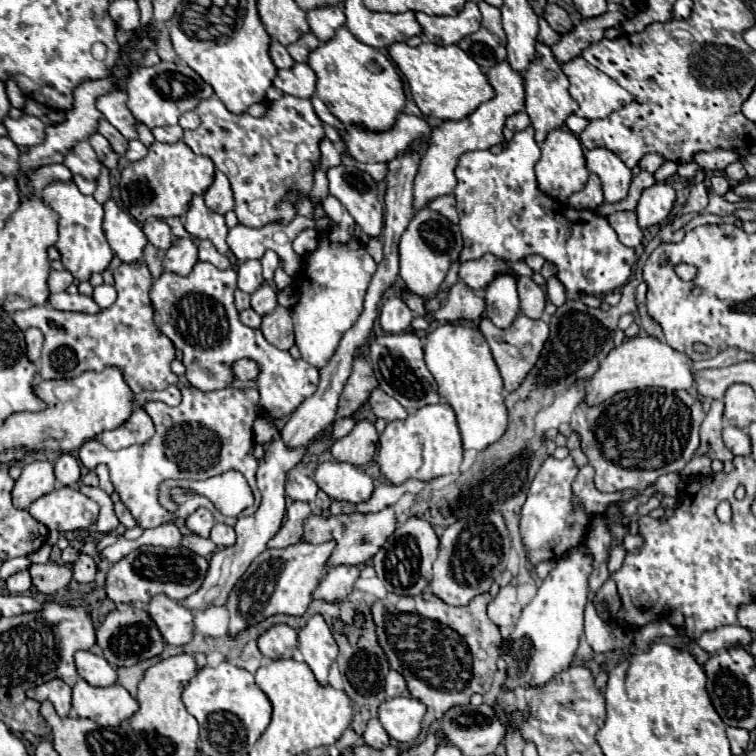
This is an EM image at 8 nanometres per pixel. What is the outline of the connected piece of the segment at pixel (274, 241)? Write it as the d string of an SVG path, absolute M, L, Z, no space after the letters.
M298 215L292 223L288 223L288 225L282 225L282 223L272 223L272 225L266 225L266 227L260 227L260 229L252 229L252 227L246 227L246 225L236 225L234 229L230 229L230 233L228 233L228 245L230 245L230 251L240 259L240 261L248 261L248 259L262 259L262 255L268 251L268 249L272 249L278 257L280 257L280 265L282 265L282 269L290 275L290 277L294 277L298 271L300 271L300 255L292 249L292 241L294 241L294 237L296 237L296 233L300 233L300 229L308 229L308 227L312 227L312 229L318 229L318 231L326 231L326 229L330 229L334 223L328 219L328 217L324 217L324 219L312 219L312 217L304 217L304 215Z

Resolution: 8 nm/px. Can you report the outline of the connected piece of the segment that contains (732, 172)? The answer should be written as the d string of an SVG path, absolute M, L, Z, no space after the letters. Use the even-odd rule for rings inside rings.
M738 161L738 163L728 165L728 167L724 169L724 175L726 175L730 181L734 181L734 183L740 183L740 181L748 179L748 175L744 173L744 167L742 167L742 163L740 163L740 161Z

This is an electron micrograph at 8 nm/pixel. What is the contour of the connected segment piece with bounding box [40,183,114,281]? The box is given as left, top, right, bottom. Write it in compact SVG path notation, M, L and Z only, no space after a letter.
M52 183L42 191L40 197L58 213L56 249L62 255L64 267L74 275L76 281L88 281L92 273L102 273L114 257L102 229L104 207L92 195L82 195L74 183Z

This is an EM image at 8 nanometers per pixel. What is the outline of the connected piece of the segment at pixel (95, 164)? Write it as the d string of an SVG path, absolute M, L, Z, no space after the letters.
M78 141L64 157L64 165L74 175L82 175L88 181L96 181L100 175L100 169L102 169L102 163L98 161L96 151L92 149L92 145L88 141Z

